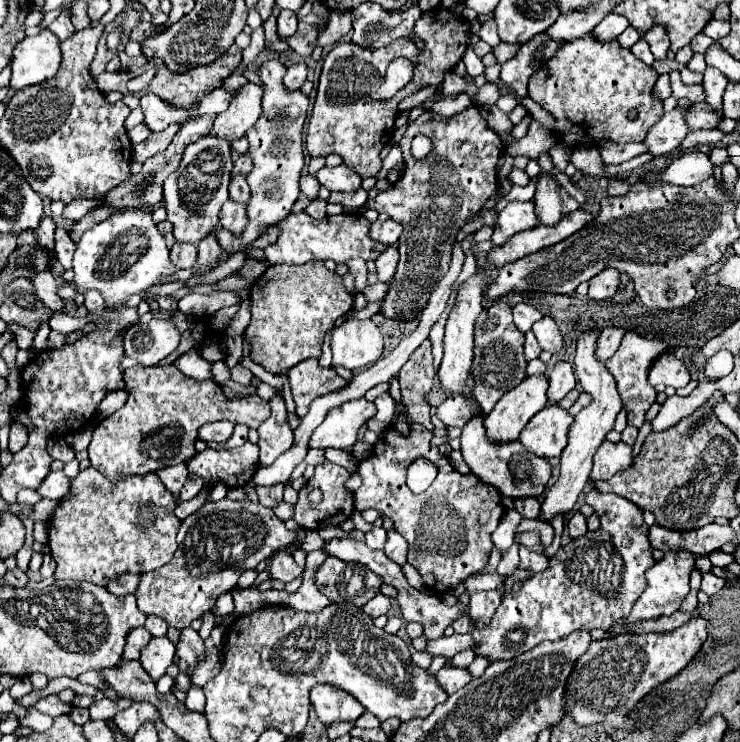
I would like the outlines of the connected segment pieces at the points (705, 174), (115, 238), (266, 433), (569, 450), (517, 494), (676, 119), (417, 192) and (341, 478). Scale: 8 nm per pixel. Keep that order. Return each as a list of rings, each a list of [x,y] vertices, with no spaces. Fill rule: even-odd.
[[[693,150],[689,154],[683,154],[675,160],[671,160],[671,164],[663,172],[651,170],[645,176],[649,178],[651,184],[669,182],[669,184],[677,184],[677,186],[695,186],[713,176],[713,164],[707,154]]]
[[[125,208],[83,234],[73,256],[73,272],[77,290],[99,290],[107,304],[117,304],[127,302],[131,294],[141,294],[159,280],[171,276],[175,268],[169,264],[165,238],[153,224],[151,214]]]
[[[281,392],[269,400],[271,402],[271,416],[259,426],[259,466],[271,466],[277,456],[287,452],[293,444],[293,430],[287,426],[287,410],[281,398]]]
[[[587,332],[585,336],[581,336],[577,340],[575,374],[577,374],[583,390],[593,396],[593,402],[587,408],[583,408],[583,412],[579,412],[575,416],[573,428],[569,432],[569,444],[567,444],[565,452],[561,454],[561,474],[559,474],[557,482],[545,492],[545,500],[541,504],[539,520],[543,520],[543,522],[551,522],[551,518],[565,516],[565,514],[569,514],[573,510],[573,506],[575,506],[583,486],[589,480],[589,472],[591,472],[591,464],[593,464],[593,454],[599,448],[599,444],[605,440],[605,434],[613,428],[615,418],[617,418],[617,414],[619,414],[619,410],[623,406],[623,402],[621,402],[621,398],[617,394],[615,378],[605,368],[605,364],[599,362],[597,356],[595,356],[597,338],[599,338],[599,332]]]
[[[475,416],[469,420],[469,424],[463,428],[461,434],[461,452],[465,462],[469,464],[471,472],[485,484],[495,486],[501,496],[507,498],[527,498],[527,496],[541,496],[547,480],[551,478],[551,464],[547,458],[535,456],[529,452],[521,442],[509,442],[509,444],[489,444],[485,440],[485,426],[483,416]]]
[[[691,106],[687,108],[673,108],[671,112],[665,112],[661,120],[649,130],[649,136],[645,138],[645,144],[649,146],[649,152],[659,156],[665,152],[671,152],[679,148],[683,138],[689,134],[689,126],[685,122],[685,114],[689,112]]]
[[[475,106],[449,120],[433,118],[429,112],[425,112],[405,130],[397,146],[401,148],[405,160],[403,176],[387,190],[377,192],[377,196],[367,200],[363,208],[373,208],[379,214],[385,212],[403,226],[403,232],[397,240],[401,258],[397,272],[389,282],[389,290],[381,300],[379,312],[387,318],[407,322],[419,318],[429,302],[427,296],[447,274],[457,232],[463,228],[467,218],[477,214],[485,202],[497,194],[495,164],[503,152],[503,146],[499,136],[489,130],[481,110]],[[417,134],[425,134],[433,142],[433,152],[423,162],[413,160],[409,152],[411,140]]]
[[[325,462],[321,466],[317,466],[315,468],[315,476],[299,492],[299,502],[295,504],[293,520],[305,530],[319,530],[325,524],[341,524],[341,522],[345,522],[351,516],[351,512],[353,512],[353,494],[345,488],[345,480],[347,478],[349,478],[349,472],[343,466],[337,466],[333,462]],[[315,488],[319,488],[323,492],[323,498],[321,498],[319,504],[311,504],[309,502],[309,494]]]

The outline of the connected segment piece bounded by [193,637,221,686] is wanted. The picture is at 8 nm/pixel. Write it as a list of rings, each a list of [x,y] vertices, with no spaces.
[[[208,637],[204,641],[204,645],[206,646],[208,655],[207,660],[201,662],[201,664],[197,666],[197,670],[195,670],[195,674],[193,674],[193,682],[195,682],[197,686],[207,684],[207,682],[209,682],[213,676],[217,676],[219,670],[221,670],[221,654],[219,654],[219,650],[214,646],[211,637]]]

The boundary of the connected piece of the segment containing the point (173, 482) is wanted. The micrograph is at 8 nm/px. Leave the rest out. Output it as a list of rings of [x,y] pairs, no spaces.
[[[177,464],[177,466],[169,466],[169,468],[161,468],[155,472],[159,476],[159,480],[165,484],[165,488],[169,488],[173,494],[179,494],[181,486],[187,482],[187,472],[185,472],[185,464]]]

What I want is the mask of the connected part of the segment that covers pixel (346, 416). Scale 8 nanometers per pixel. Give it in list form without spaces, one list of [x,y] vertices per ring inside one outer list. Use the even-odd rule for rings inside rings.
[[[365,398],[349,400],[327,412],[325,420],[313,430],[309,448],[343,448],[349,450],[357,442],[359,428],[375,416],[377,408]]]

